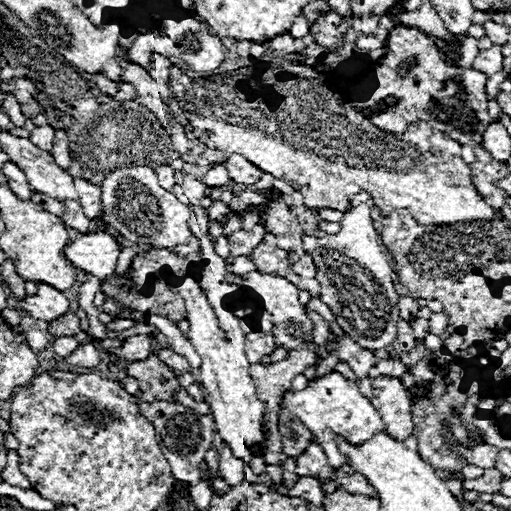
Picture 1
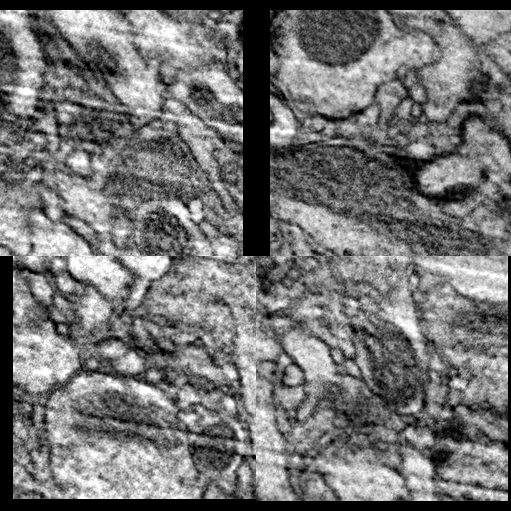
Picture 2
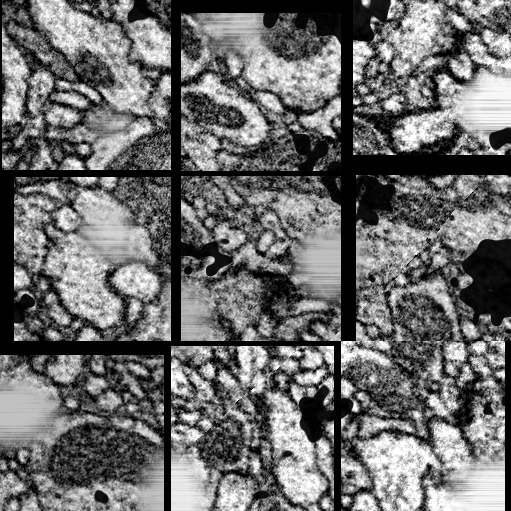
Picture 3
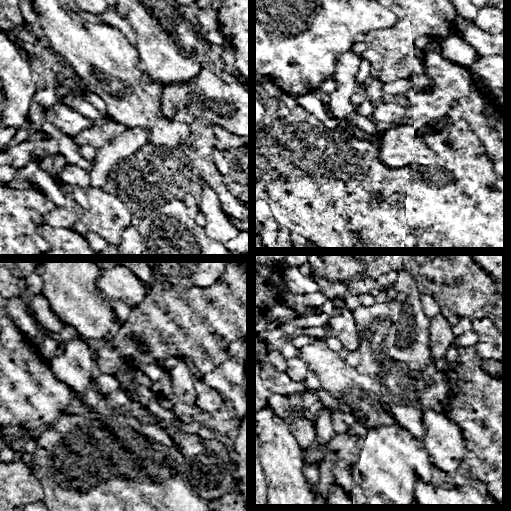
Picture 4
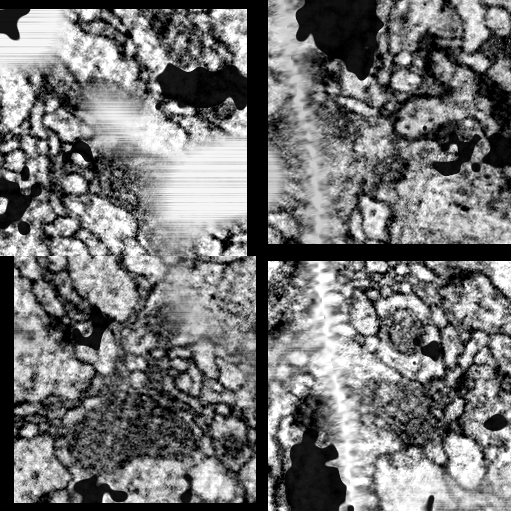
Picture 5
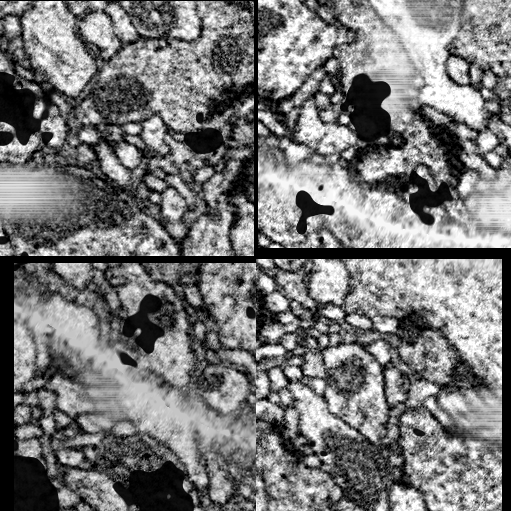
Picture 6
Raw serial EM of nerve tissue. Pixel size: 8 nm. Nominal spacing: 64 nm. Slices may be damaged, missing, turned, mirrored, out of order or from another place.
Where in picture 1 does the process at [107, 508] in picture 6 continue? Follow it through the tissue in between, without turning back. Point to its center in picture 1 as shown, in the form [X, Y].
[46, 178]

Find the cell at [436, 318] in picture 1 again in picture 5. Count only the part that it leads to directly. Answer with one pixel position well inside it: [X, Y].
[510, 358]

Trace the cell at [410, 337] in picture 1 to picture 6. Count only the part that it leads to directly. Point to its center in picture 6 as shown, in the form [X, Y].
[394, 380]

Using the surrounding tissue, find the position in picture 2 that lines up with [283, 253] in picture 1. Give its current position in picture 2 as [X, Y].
[320, 311]

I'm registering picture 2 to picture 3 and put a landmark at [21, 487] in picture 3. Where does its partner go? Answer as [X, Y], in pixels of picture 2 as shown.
[34, 444]

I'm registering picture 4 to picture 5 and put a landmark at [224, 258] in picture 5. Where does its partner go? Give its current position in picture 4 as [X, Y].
[203, 282]

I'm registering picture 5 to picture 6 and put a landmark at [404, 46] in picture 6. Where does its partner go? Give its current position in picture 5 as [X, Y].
[444, 0]

